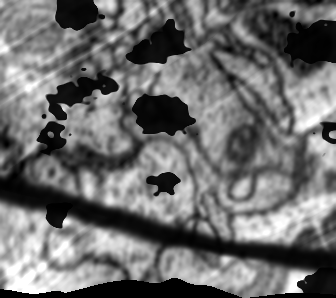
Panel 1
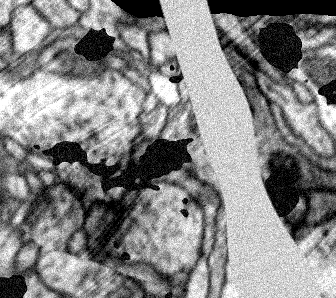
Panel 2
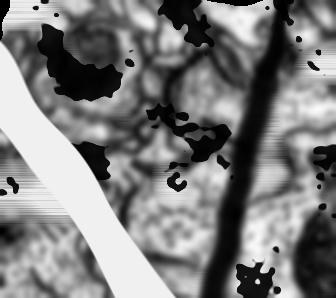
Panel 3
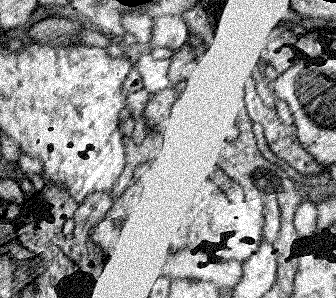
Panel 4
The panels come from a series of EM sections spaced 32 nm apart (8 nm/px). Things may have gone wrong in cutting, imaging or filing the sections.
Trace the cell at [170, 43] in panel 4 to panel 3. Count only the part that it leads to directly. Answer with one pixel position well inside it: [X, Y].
[171, 38]

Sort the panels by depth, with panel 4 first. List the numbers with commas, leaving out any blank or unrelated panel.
4, 2, 1, 3

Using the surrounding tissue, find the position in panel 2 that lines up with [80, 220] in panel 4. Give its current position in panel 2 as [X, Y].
[93, 234]

